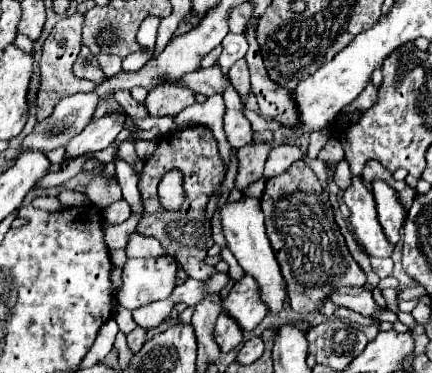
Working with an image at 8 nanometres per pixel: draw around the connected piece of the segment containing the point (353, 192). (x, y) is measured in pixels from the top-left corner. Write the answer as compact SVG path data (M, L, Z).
M360 175L352 177L352 185L344 191L344 203L352 211L352 225L356 229L356 235L368 255L376 257L390 257L394 253L394 245L386 239L382 225L378 223L376 217L376 207L374 207L374 197L366 189L364 179Z

